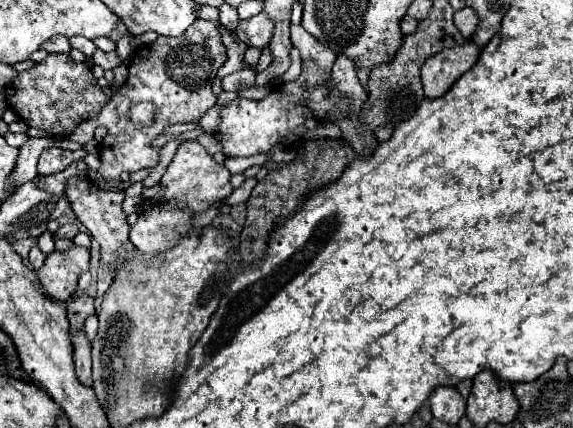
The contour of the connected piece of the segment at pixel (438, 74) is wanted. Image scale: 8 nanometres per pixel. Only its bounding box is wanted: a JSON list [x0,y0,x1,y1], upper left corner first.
[421,41,481,99]

